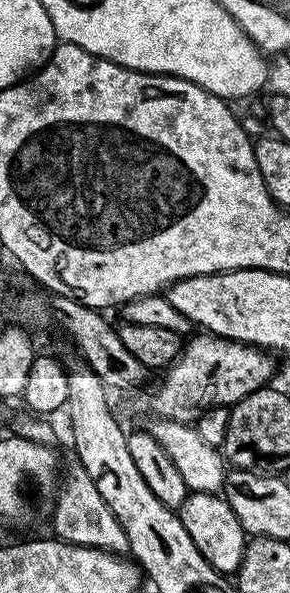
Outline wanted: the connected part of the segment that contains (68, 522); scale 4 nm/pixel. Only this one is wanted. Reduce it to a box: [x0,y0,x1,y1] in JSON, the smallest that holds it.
[53,463,129,555]

